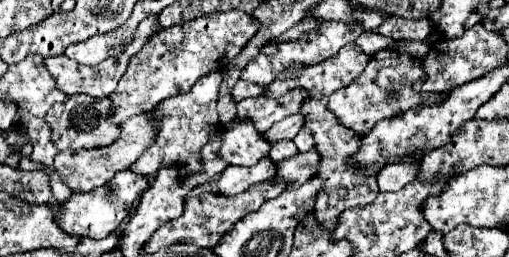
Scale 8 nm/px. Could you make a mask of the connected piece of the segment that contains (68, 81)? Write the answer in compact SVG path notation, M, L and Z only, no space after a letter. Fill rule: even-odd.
M156 16L146 18L146 20L138 26L136 36L134 36L134 42L132 42L122 54L118 54L118 56L114 56L114 58L108 58L108 60L100 62L98 66L80 66L80 64L76 64L74 60L70 60L68 56L62 54L62 56L54 56L54 58L48 58L48 60L46 60L48 70L50 70L50 74L56 78L58 88L60 88L62 92L66 92L68 96L88 94L88 96L92 96L92 98L106 98L106 96L110 96L110 94L116 90L116 84L118 84L118 80L122 78L122 74L126 72L126 66L128 66L130 58L146 44L146 40L148 40L148 36L154 32L154 28L156 28Z

